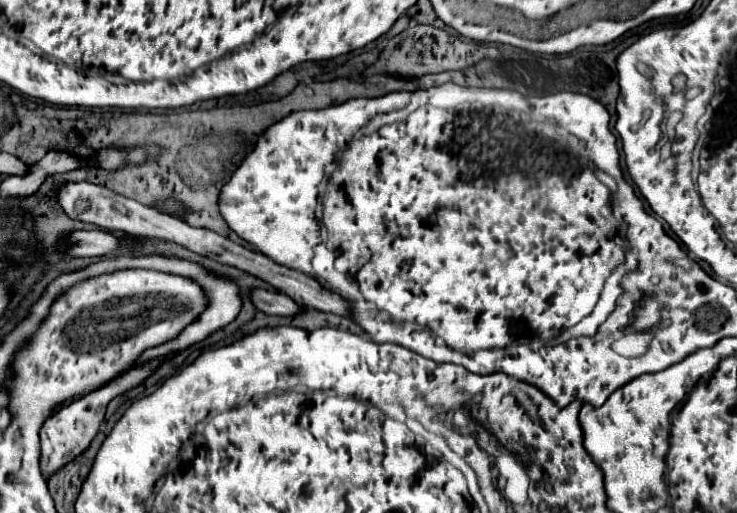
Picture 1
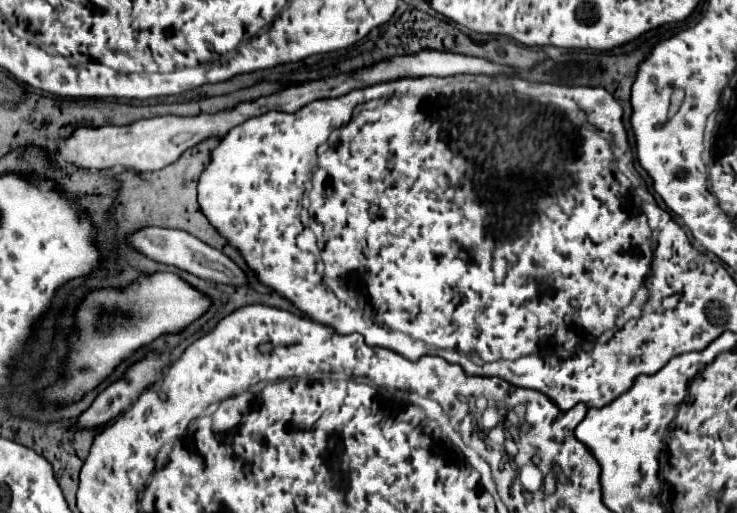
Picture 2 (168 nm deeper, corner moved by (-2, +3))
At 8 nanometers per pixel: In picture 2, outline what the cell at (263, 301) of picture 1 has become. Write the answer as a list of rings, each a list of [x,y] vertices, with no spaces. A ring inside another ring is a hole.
[[[146,226],[128,238],[128,246],[132,246],[140,254],[144,254],[156,262],[172,264],[172,266],[186,270],[198,278],[204,278],[204,280],[212,280],[216,284],[226,284],[226,286],[248,286],[246,274],[226,254],[204,244],[196,236],[190,236],[188,232],[160,228],[160,226]]]

